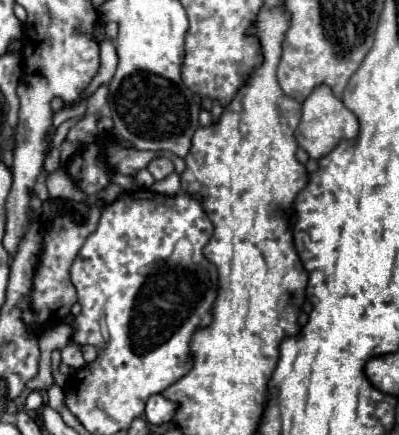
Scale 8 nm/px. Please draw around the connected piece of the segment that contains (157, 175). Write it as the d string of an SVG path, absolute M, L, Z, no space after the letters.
M159 156L159 158L153 158L147 166L147 170L153 174L155 180L163 180L165 176L169 176L173 172L173 162L171 158L165 158L165 156Z

